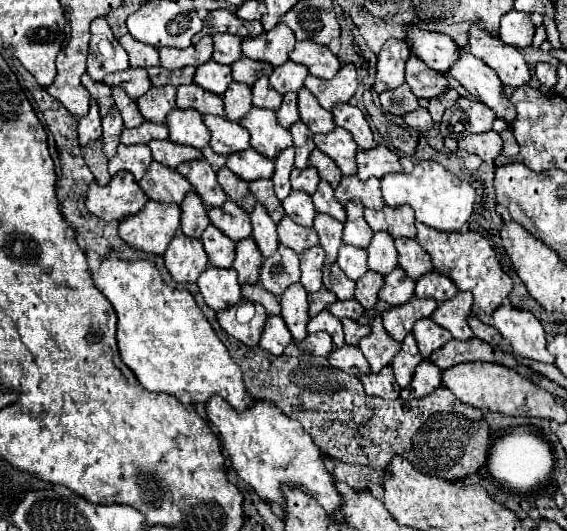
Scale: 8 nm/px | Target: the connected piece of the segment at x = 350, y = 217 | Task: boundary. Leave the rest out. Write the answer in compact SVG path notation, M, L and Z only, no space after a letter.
M357 199L349 201L345 205L345 209L347 209L347 223L345 223L345 229L343 229L343 243L367 249L369 243L371 243L373 231L363 221L363 205L361 205L361 201L357 201Z

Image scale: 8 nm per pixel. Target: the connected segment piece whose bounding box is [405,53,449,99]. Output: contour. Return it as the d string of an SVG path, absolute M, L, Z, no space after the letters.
M413 53L407 59L405 79L407 79L411 91L415 93L415 97L419 97L419 99L431 99L431 97L437 97L437 95L449 91L447 77L429 69L419 57L413 57Z

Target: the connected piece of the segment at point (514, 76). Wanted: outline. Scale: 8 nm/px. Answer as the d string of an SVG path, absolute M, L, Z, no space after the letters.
M471 27L469 49L499 75L505 87L517 89L531 81L523 55L515 47L507 47L499 37L493 37L479 27Z

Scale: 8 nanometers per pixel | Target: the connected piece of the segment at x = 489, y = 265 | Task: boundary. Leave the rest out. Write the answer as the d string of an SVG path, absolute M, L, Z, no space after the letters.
M417 221L417 243L431 255L433 267L455 281L459 291L471 291L473 293L473 313L479 321L491 323L493 311L507 299L507 295L513 289L513 281L505 271L501 269L497 255L491 247L491 243L477 231L457 231L457 233L441 233L435 229L429 229L427 225L421 225Z

